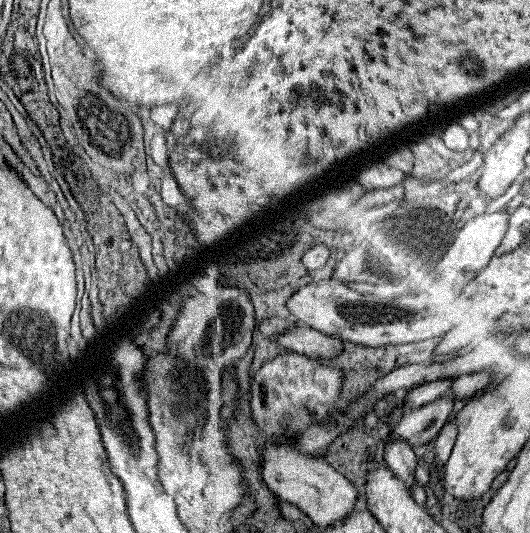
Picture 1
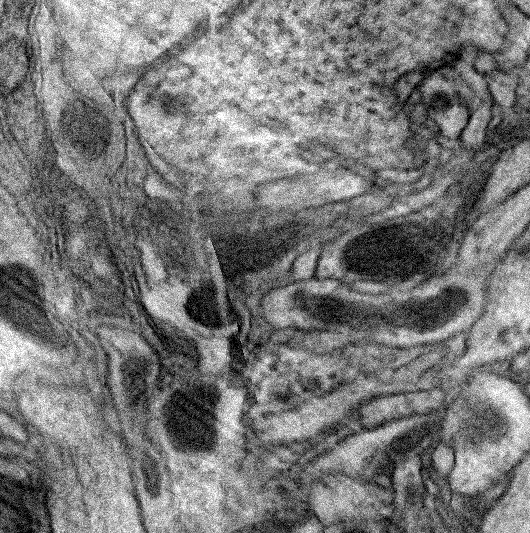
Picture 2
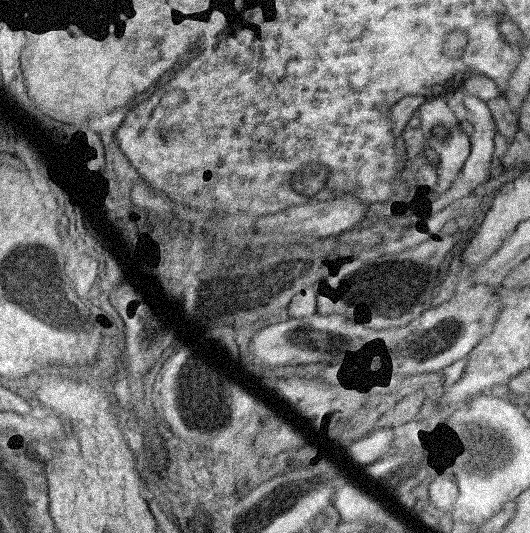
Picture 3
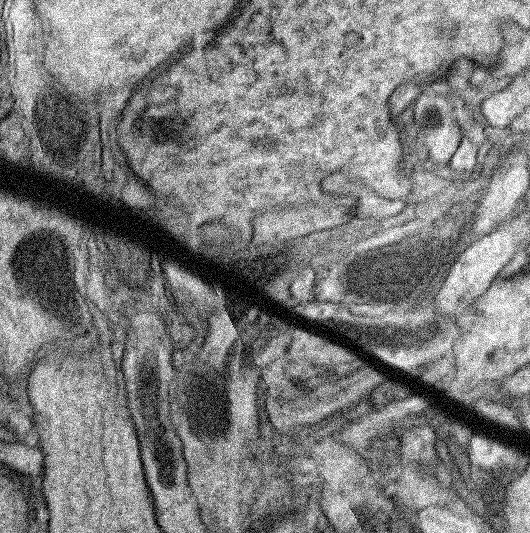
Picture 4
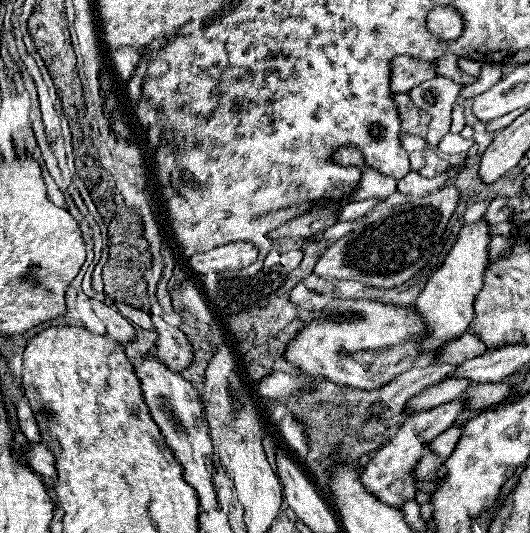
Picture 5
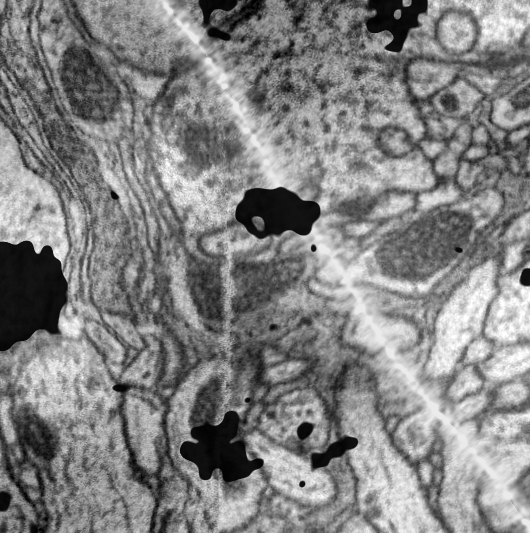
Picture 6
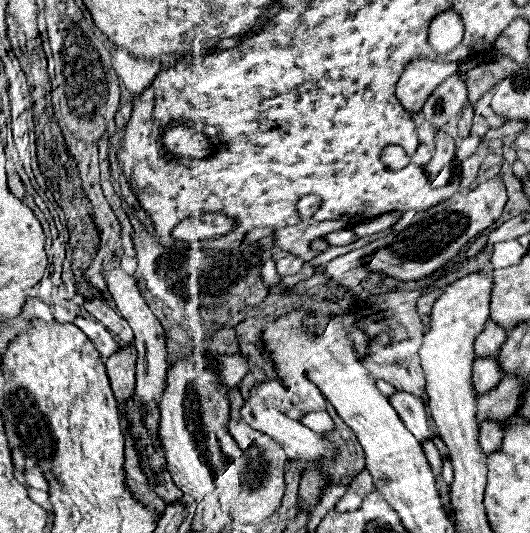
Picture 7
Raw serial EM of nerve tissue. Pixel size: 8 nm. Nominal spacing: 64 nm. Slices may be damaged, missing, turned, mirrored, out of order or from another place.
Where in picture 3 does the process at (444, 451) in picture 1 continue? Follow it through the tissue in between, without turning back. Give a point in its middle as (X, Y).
(442, 490)

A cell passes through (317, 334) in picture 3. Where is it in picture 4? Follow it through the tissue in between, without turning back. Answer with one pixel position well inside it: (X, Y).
(398, 341)

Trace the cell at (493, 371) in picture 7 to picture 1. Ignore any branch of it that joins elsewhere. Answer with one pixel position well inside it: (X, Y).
(425, 394)

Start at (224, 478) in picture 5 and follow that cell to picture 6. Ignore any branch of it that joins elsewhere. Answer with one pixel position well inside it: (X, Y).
(174, 493)

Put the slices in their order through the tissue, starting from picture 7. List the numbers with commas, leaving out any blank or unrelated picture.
7, 6, 5, 1, 4, 2, 3

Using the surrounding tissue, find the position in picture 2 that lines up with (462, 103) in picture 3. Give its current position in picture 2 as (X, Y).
(459, 77)

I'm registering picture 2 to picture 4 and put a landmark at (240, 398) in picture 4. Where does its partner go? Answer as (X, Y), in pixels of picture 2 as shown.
(226, 414)

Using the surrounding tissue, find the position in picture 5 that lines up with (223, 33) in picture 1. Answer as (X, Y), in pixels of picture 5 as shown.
(193, 5)

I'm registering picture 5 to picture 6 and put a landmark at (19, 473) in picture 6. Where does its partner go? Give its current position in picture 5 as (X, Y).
(37, 461)

